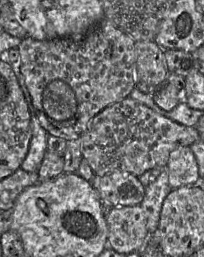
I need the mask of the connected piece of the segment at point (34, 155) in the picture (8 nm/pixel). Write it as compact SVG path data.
M16 76L16 77L18 79L18 83L26 99L32 121L32 138L30 141L30 145L26 157L22 162L21 168L27 172L38 172L42 160L47 151L48 133L41 126L39 122L24 77L23 76Z

